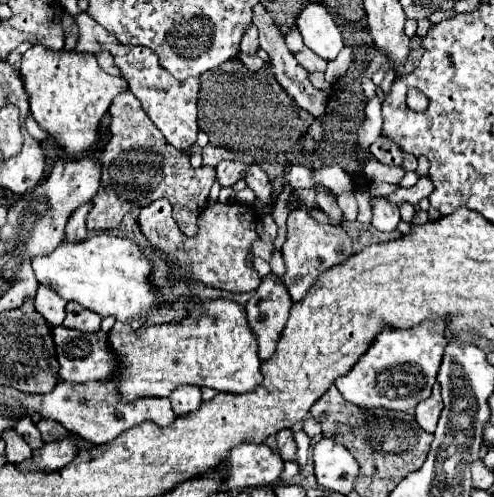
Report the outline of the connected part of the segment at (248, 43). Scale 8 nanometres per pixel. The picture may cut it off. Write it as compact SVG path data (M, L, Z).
M251 24L247 26L247 34L243 34L243 42L241 42L241 52L245 54L255 54L257 48L259 48L259 42L257 42L257 28Z

